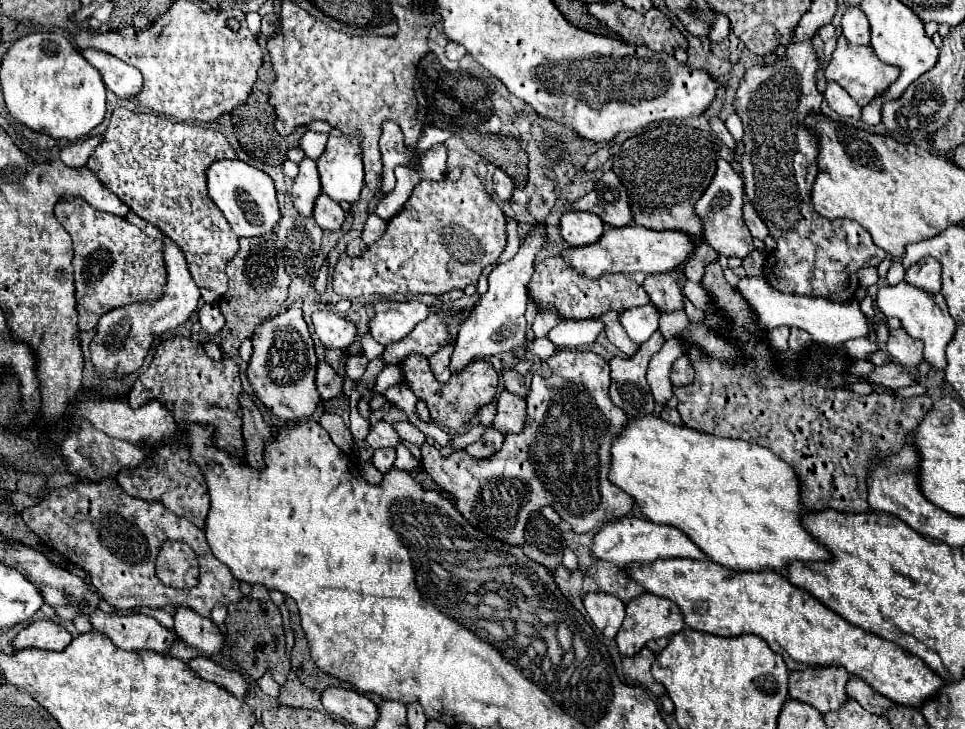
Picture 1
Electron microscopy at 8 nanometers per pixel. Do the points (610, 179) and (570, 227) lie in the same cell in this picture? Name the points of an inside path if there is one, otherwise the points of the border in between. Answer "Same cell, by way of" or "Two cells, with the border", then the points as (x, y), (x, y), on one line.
Two cells, with the border (572, 210), (588, 211), (597, 215), (605, 224), (605, 227)

